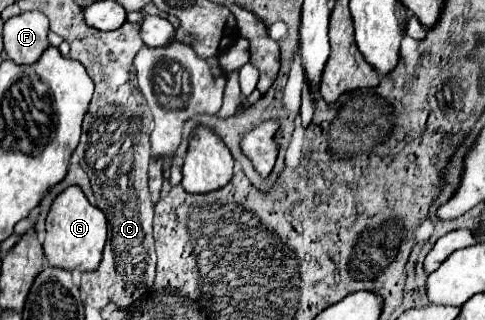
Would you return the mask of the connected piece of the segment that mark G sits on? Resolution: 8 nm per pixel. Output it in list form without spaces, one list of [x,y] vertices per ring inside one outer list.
[[[79,187],[65,189],[51,205],[47,215],[47,235],[43,243],[43,251],[47,263],[59,269],[79,269],[79,271],[95,271],[101,263],[103,247],[107,239],[107,219],[103,211],[93,207]]]

